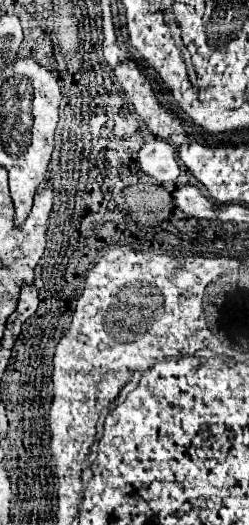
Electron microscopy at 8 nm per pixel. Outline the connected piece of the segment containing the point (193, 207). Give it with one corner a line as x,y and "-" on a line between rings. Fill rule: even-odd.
184,185
174,193
176,205
188,215
188,217
195,217
199,219
219,219
216,217
216,207
220,207
218,203
206,199
200,195
198,187
194,185
-
204,201
204,203
202,203
-
208,207
208,209
204,209

